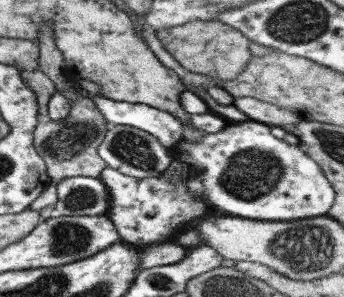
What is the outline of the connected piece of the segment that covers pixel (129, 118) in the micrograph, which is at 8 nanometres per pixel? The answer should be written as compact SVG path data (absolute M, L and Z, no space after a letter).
M100 95L90 99L94 102L94 108L100 112L101 118L110 126L131 127L154 136L154 139L166 148L171 159L176 161L173 158L173 152L183 136L178 134L177 119L171 116L170 112L146 106L146 104L118 102Z

